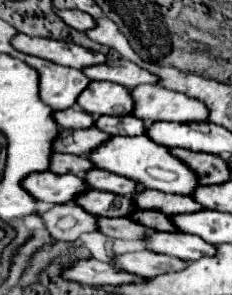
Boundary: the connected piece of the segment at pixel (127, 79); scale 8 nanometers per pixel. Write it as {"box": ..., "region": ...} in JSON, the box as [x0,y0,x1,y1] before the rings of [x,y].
{"box":[84,60,160,90],"region":[[[108,60],[106,64],[100,64],[100,66],[94,66],[94,68],[84,68],[84,74],[90,78],[90,80],[106,80],[106,82],[114,82],[114,84],[120,84],[120,86],[126,86],[128,90],[136,88],[136,80],[140,84],[158,84],[160,78],[140,66],[136,66],[134,62],[130,60]]]}

